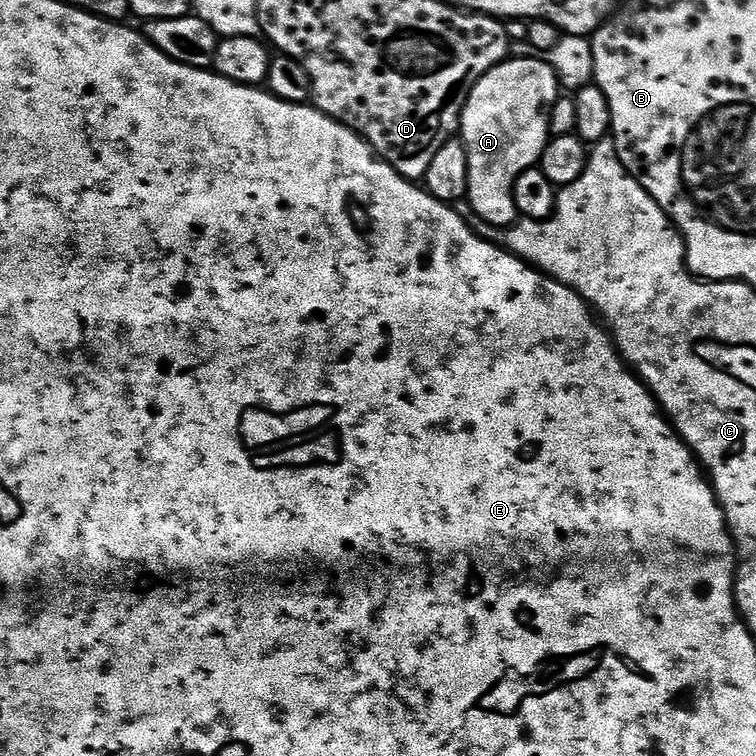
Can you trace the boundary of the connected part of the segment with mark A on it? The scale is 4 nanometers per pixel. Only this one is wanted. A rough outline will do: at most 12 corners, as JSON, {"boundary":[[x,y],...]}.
{"boundary":[[520,56],[470,90],[458,136],[466,204],[516,223],[514,182],[539,165],[562,95],[547,59]]}

